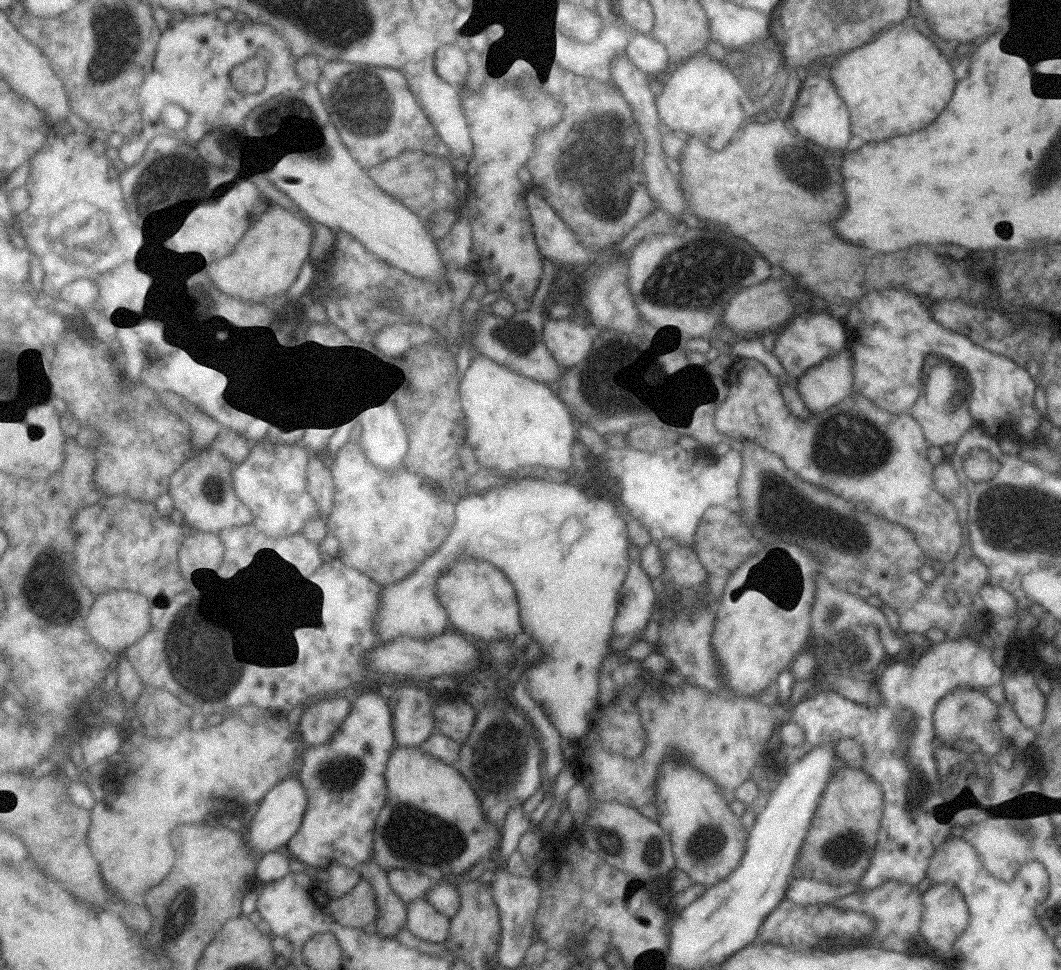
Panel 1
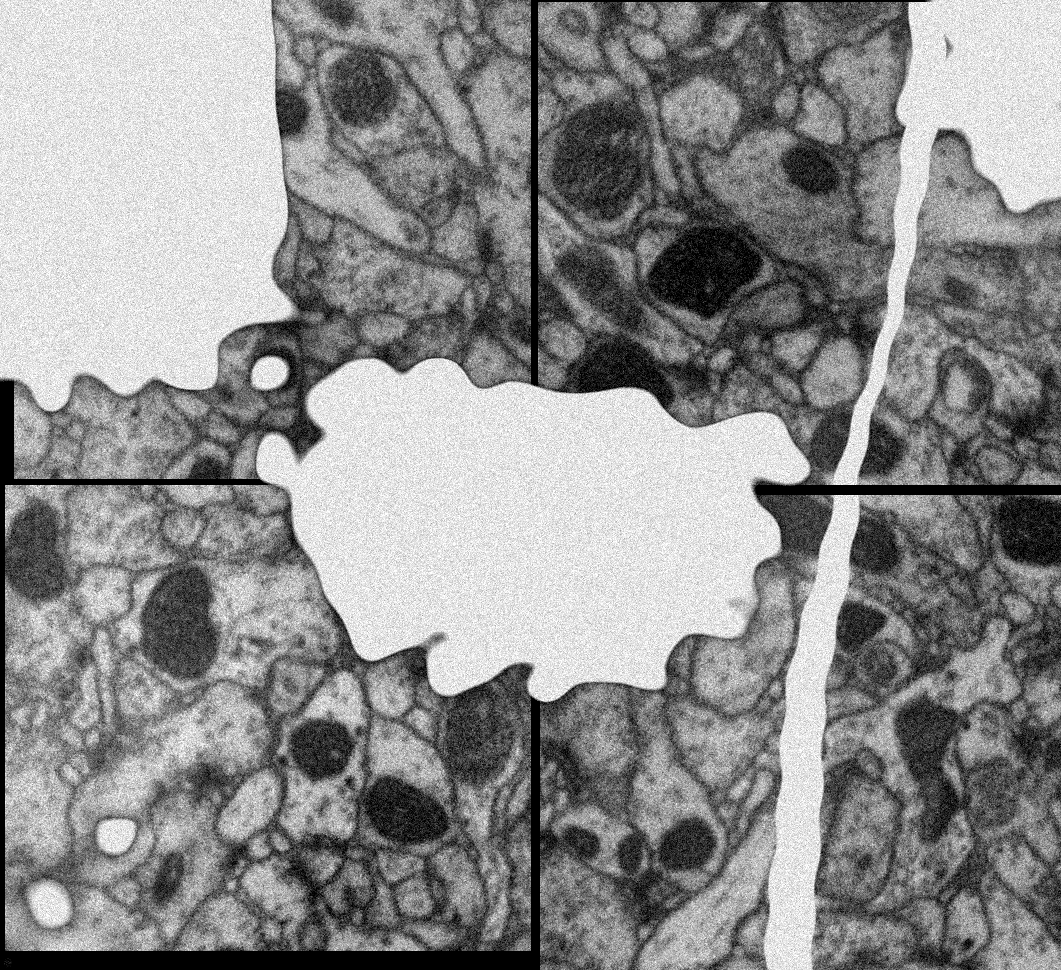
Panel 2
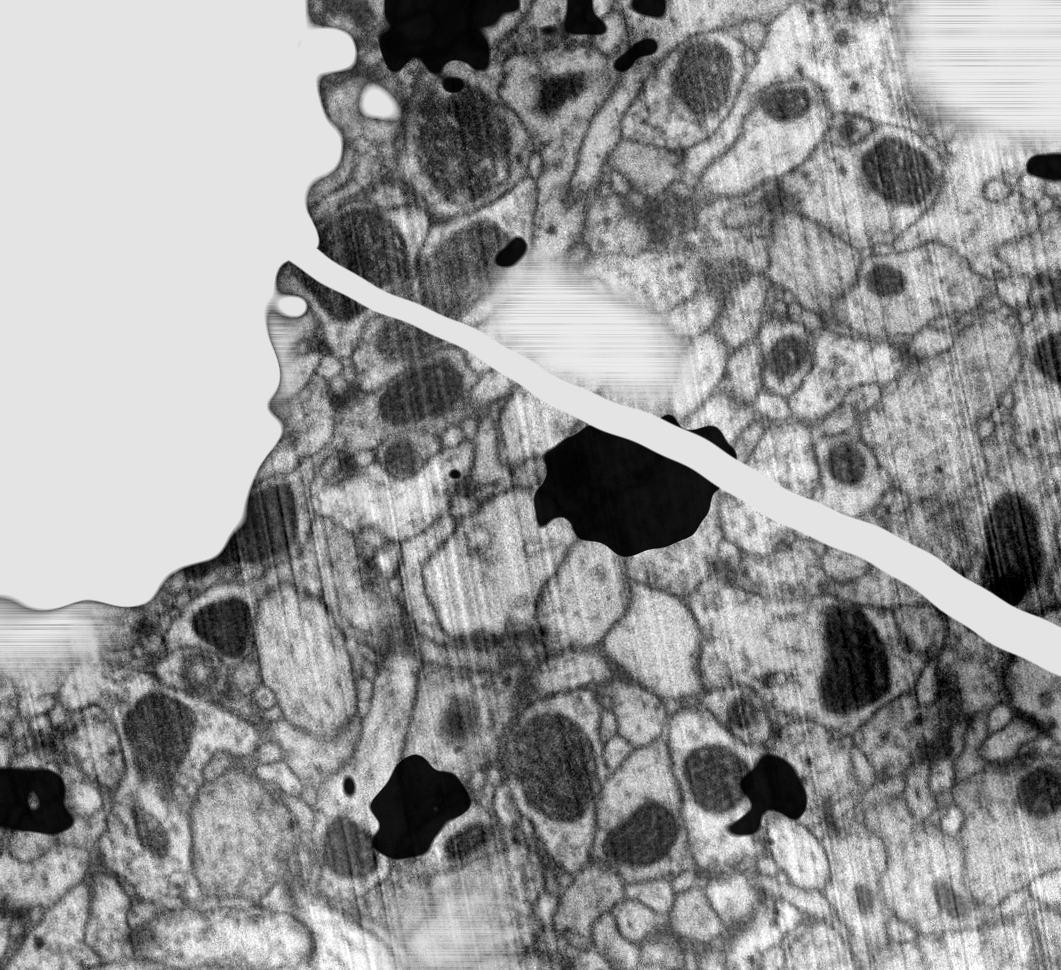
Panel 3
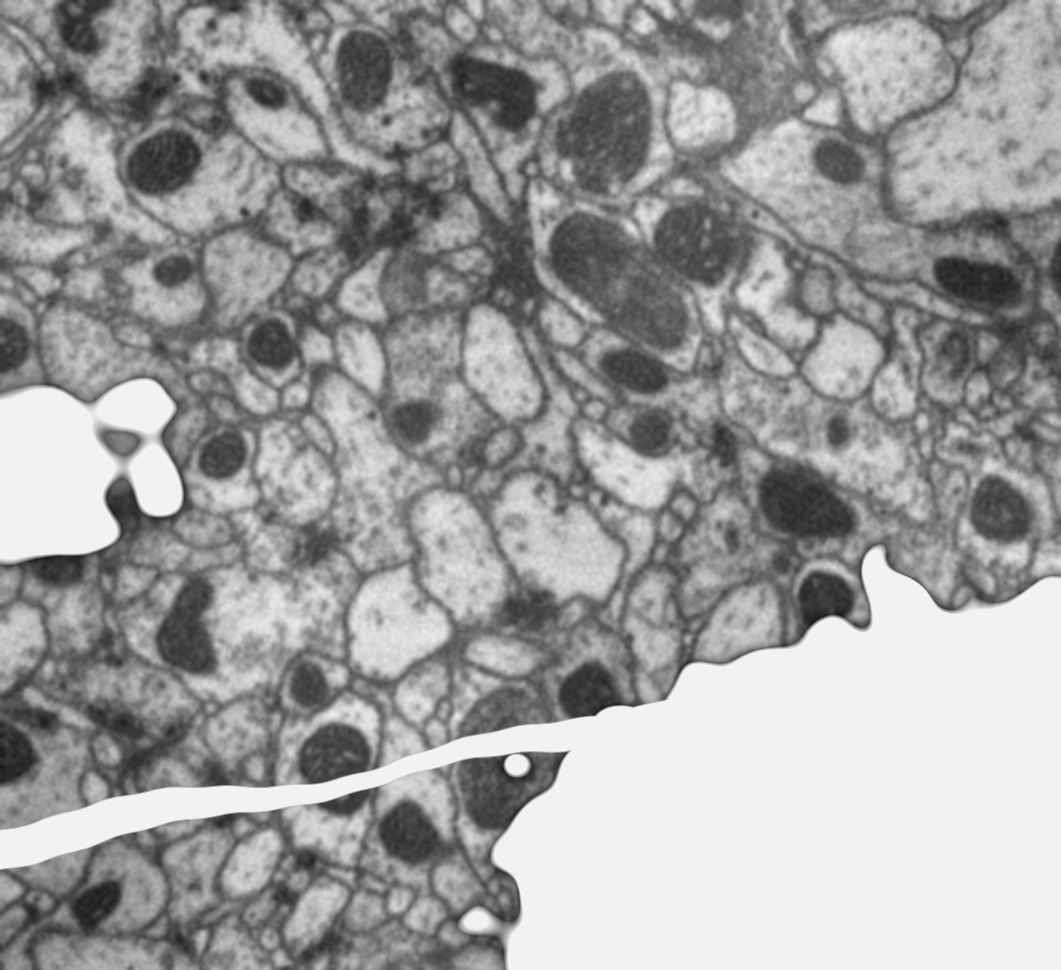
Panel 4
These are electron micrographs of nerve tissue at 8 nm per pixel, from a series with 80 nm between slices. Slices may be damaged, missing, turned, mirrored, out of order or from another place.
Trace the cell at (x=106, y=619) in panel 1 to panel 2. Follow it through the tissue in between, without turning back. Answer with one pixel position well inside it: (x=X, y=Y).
(x=105, y=594)

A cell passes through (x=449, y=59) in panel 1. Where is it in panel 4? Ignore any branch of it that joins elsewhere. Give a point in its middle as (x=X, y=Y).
(x=459, y=21)

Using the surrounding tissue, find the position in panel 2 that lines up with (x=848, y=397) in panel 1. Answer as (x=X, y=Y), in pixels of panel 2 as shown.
(x=847, y=397)

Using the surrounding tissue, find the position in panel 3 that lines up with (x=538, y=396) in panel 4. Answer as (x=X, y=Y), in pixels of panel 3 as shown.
(x=512, y=423)

